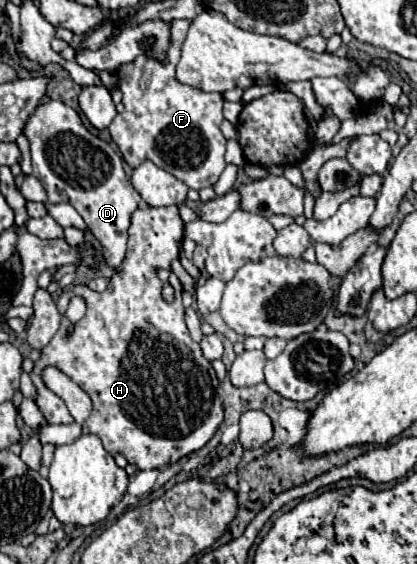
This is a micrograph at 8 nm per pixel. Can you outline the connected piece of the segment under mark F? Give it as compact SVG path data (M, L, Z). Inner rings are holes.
M175 19L169 27L171 41L165 61L139 55L135 61L121 65L115 71L125 111L111 121L111 139L131 167L151 159L161 169L179 177L187 187L211 187L227 165L223 159L225 137L219 131L223 121L223 97L221 93L205 93L177 81L175 65L181 57L181 41L185 41L189 21Z

